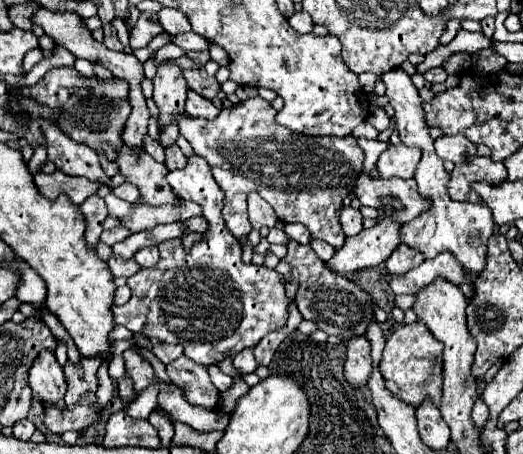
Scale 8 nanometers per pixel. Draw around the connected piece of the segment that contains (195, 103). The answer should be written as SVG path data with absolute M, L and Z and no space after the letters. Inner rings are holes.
M187 91L187 101L185 101L185 113L191 117L203 117L203 119L215 119L219 115L219 109L205 97L199 97L197 93Z

